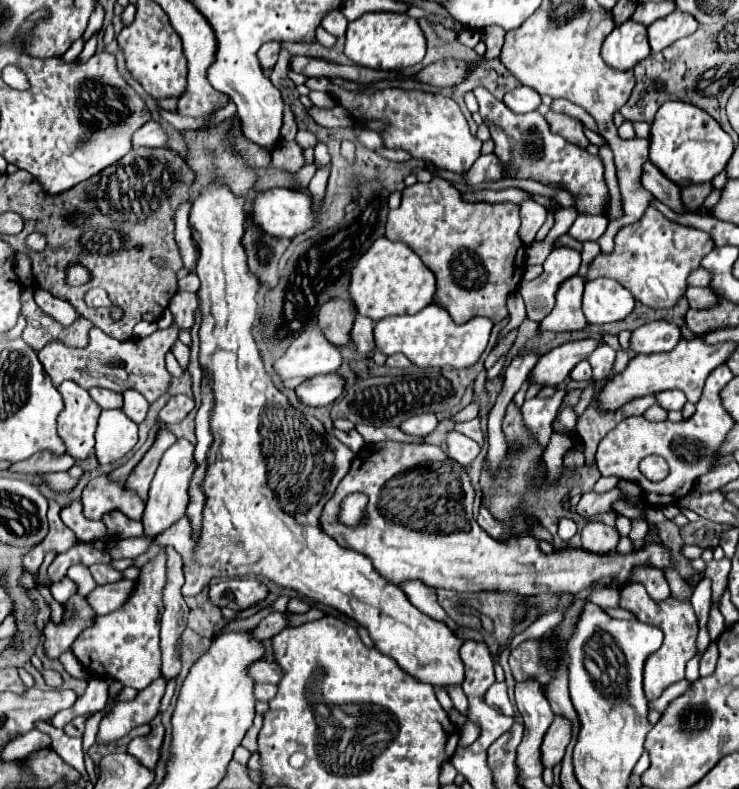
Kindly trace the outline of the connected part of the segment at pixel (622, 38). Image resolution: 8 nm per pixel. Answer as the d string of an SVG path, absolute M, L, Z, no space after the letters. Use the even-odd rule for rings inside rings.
M626 20L616 26L602 46L602 58L606 64L618 70L630 70L636 62L650 54L646 26L634 20Z

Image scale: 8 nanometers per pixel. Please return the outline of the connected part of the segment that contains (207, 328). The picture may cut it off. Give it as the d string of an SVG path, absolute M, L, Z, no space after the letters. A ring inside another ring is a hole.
M210 184L204 188L204 192L192 202L192 208L190 208L190 228L194 230L196 234L196 242L200 244L200 260L198 260L198 278L202 282L200 286L200 310L202 310L202 328L200 328L200 364L202 368L206 368L210 374L212 374L212 388L214 388L214 396L216 396L216 406L214 406L214 414L212 414L212 434L214 434L214 444L212 444L212 450L210 450L210 456L208 456L208 474L202 482L202 488L204 488L204 494L206 494L206 508L204 508L204 526L202 526L202 538L198 542L192 540L192 534L190 534L190 524L186 518L178 520L178 524L174 524L170 530L166 530L164 534L160 534L156 538L156 542L162 542L162 544L170 544L174 546L182 558L184 558L184 574L186 574L186 584L182 586L182 596L198 596L204 586L210 584L212 578L236 578L236 576L266 576L268 580L272 580L274 584L278 586L284 586L284 588L294 588L298 592L302 592L304 596L316 600L316 602L324 602L326 606L332 606L340 612L344 612L346 616L354 618L360 626L368 628L372 640L376 642L376 648L394 658L408 674L412 674L412 678L416 678L418 682L424 682L424 684L430 684L430 686L440 686L440 688L448 688L448 686L460 686L464 682L464 664L458 656L458 648L462 646L462 638L454 636L452 630L442 624L442 622L436 622L432 620L430 616L422 614L420 610L416 610L416 606L412 606L412 602L408 600L408 596L402 592L402 588L398 584L392 584L388 582L384 576L380 576L372 562L368 558L364 558L364 554L358 554L358 552L352 552L352 550L346 550L346 548L340 548L336 540L332 540L330 536L326 536L322 530L320 530L320 524L318 524L318 518L320 518L320 512L324 508L324 504L334 496L334 490L336 486L340 484L340 480L348 474L350 470L350 464L352 464L352 458L354 458L354 452L344 446L338 438L330 436L324 428L324 424L320 422L320 428L318 428L318 422L310 422L306 420L304 412L294 408L292 404L288 404L288 398L284 396L282 390L278 390L270 376L266 376L264 372L264 364L262 364L262 358L260 358L260 352L258 352L258 346L250 334L252 330L252 324L256 320L256 308L258 308L258 302L256 302L256 294L258 294L258 280L250 274L248 266L246 266L246 254L244 254L244 248L240 244L240 238L244 234L244 224L246 224L246 212L244 212L244 200L240 200L234 192L230 192L226 186L220 186L220 184Z

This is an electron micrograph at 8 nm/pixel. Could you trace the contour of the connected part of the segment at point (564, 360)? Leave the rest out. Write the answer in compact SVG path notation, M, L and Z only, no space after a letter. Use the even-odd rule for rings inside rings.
M584 338L584 340L576 340L576 342L568 342L562 344L554 350L550 350L548 354L544 354L538 364L534 366L534 370L530 372L532 382L542 382L546 386L558 386L562 384L570 370L586 360L598 346L602 344L602 340L594 340L594 338Z

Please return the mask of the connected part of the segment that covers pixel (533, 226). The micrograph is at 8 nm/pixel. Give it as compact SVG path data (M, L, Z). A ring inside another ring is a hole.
M530 200L522 202L520 204L520 220L522 220L522 224L520 224L520 240L526 246L530 246L536 232L538 232L538 228L546 220L546 208L536 204L536 202L530 202Z

